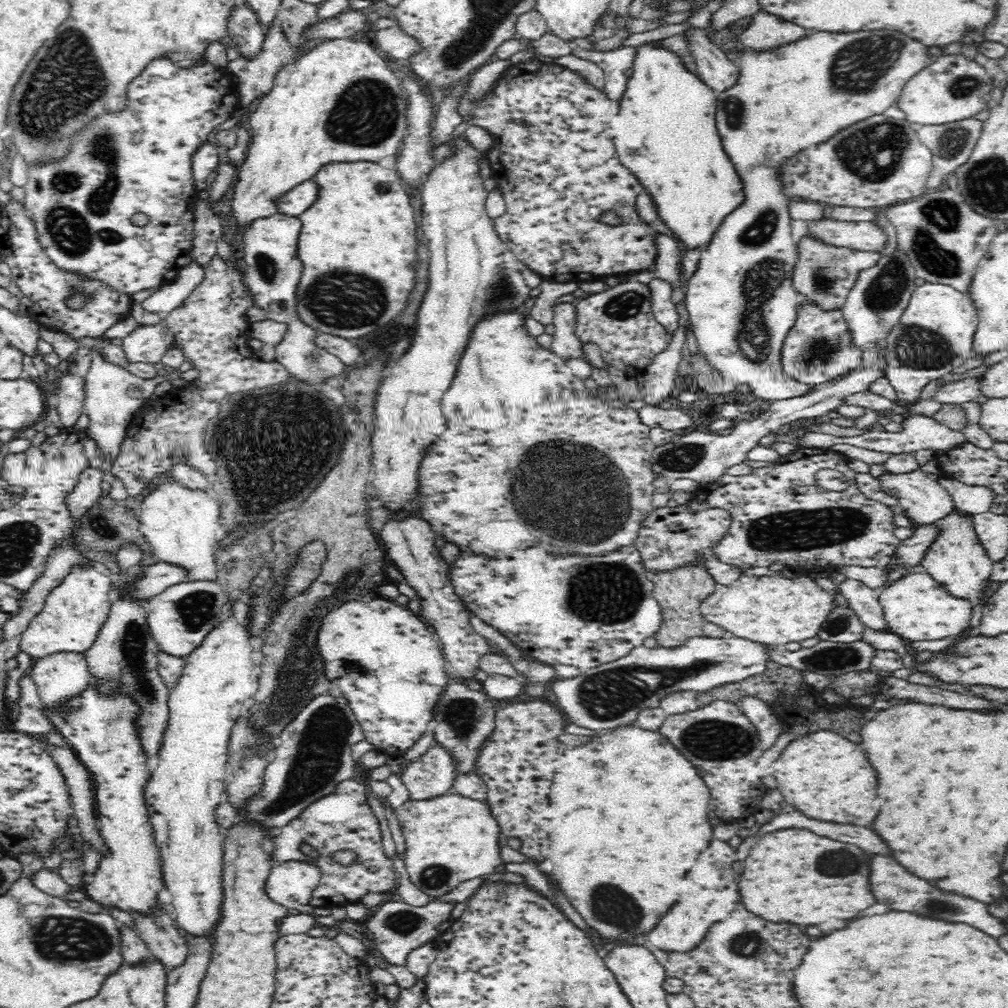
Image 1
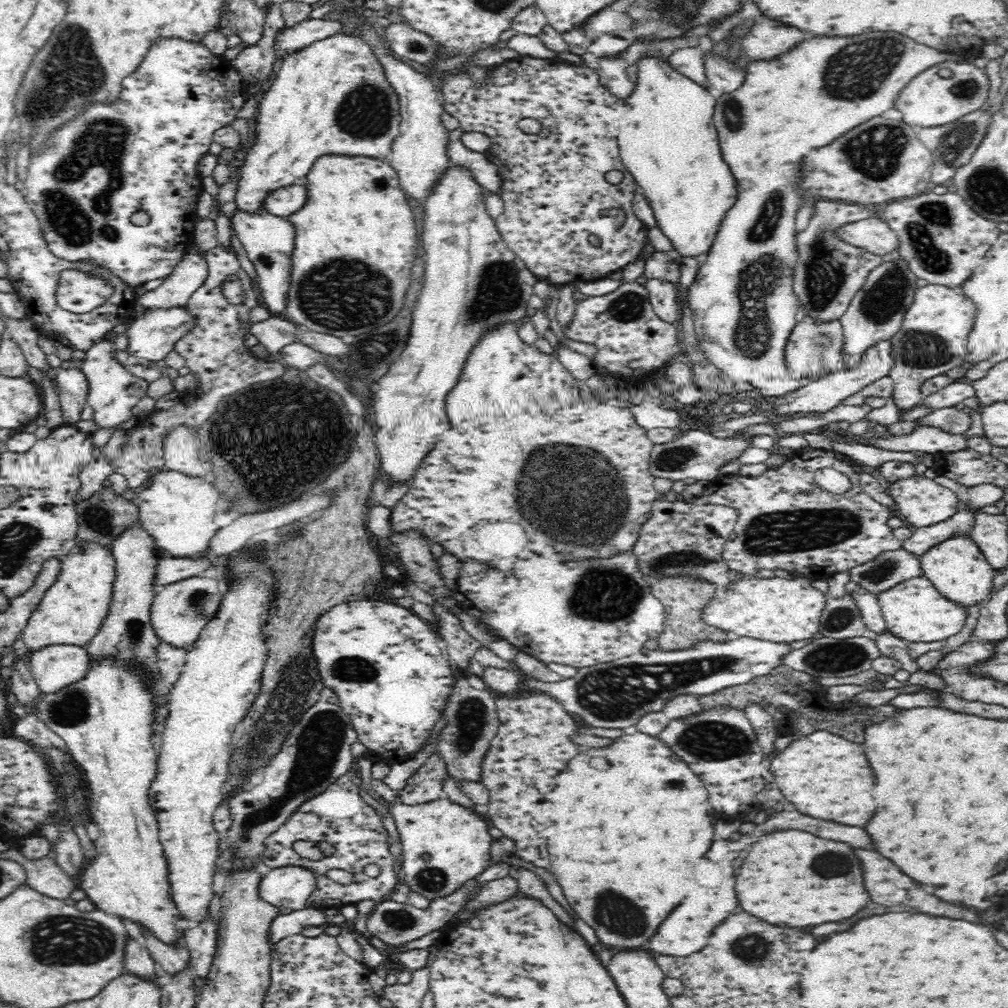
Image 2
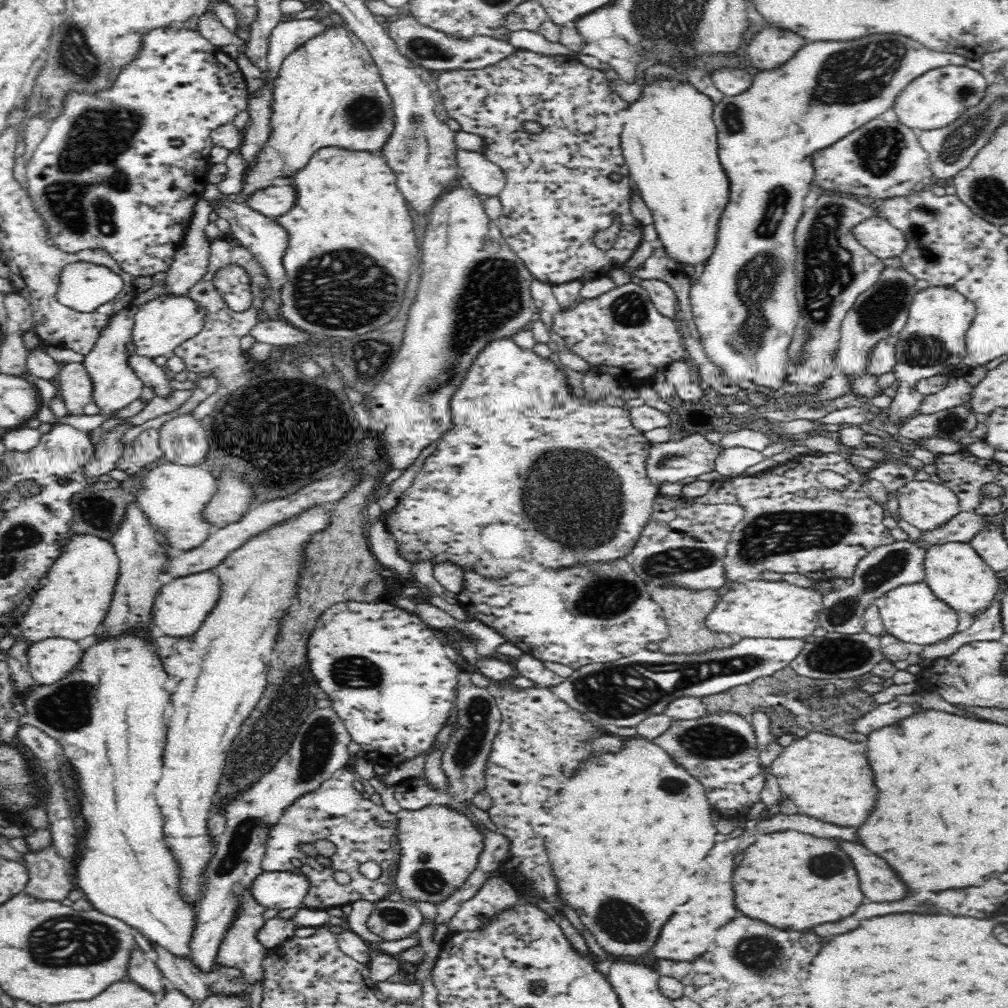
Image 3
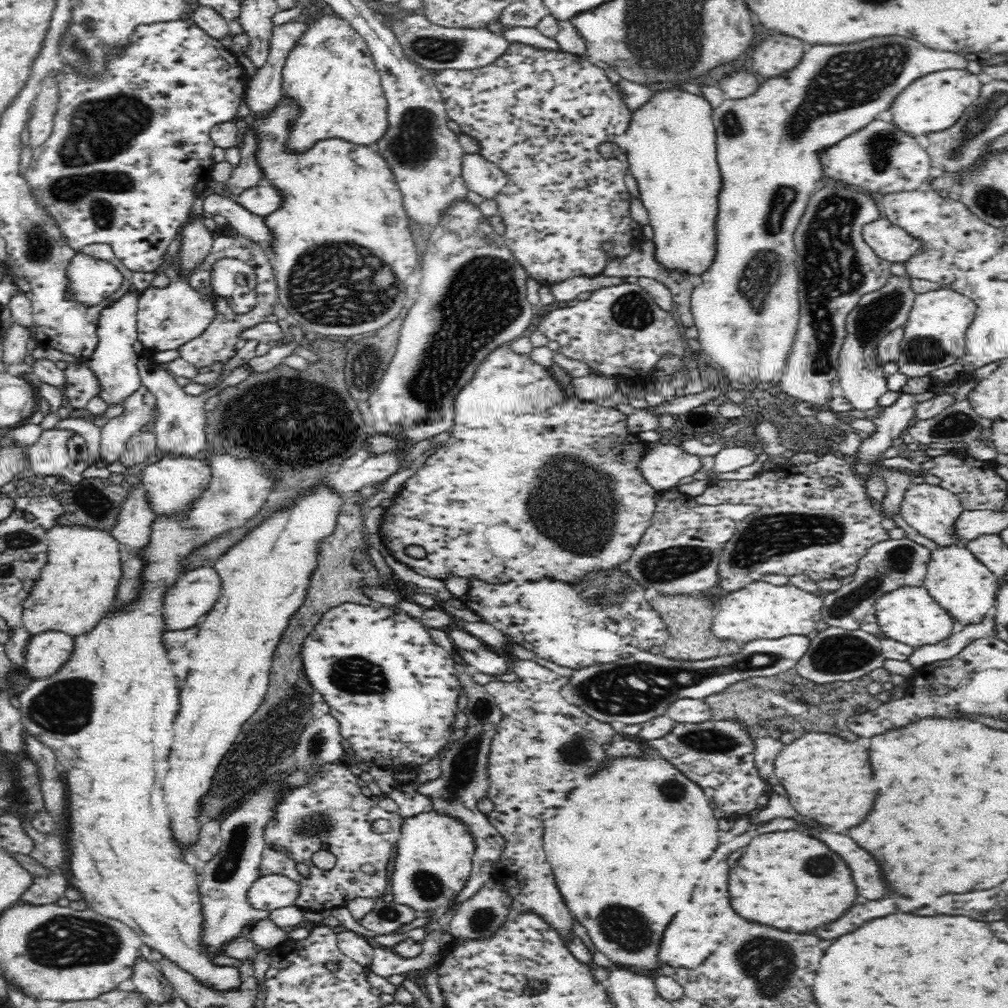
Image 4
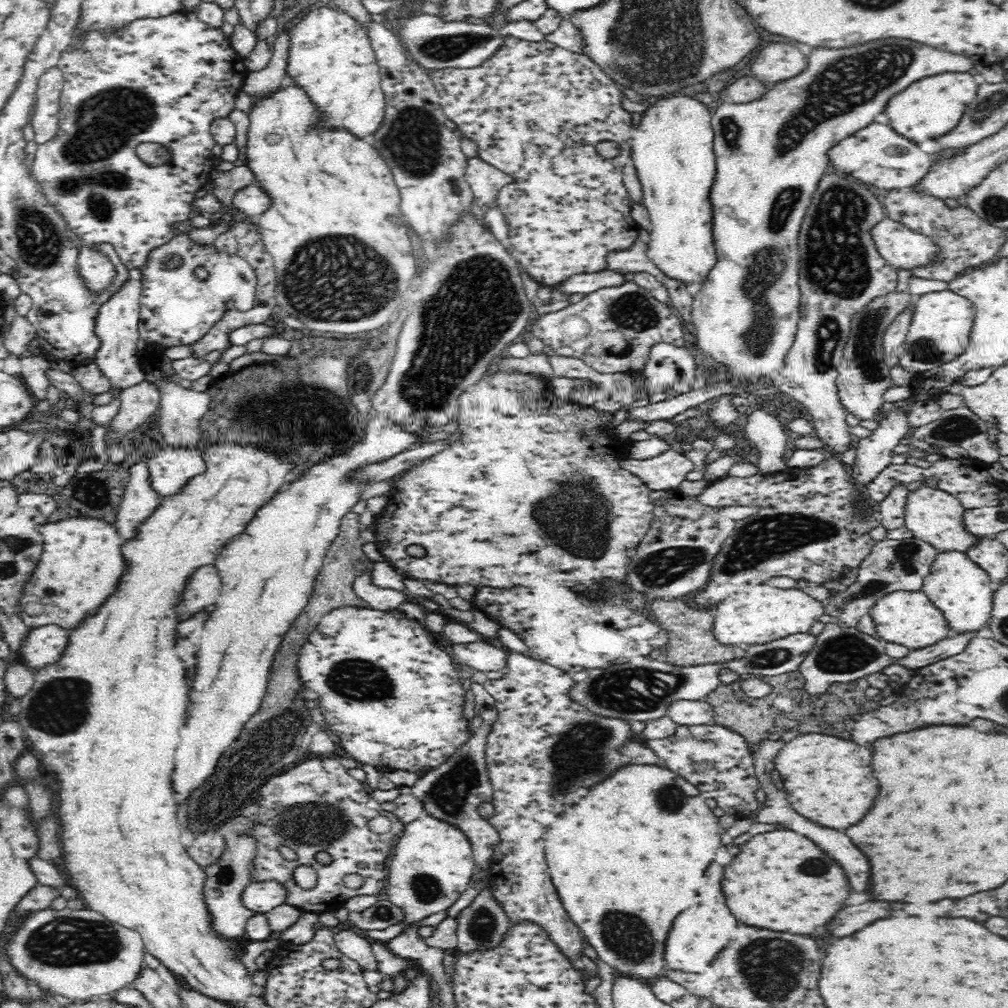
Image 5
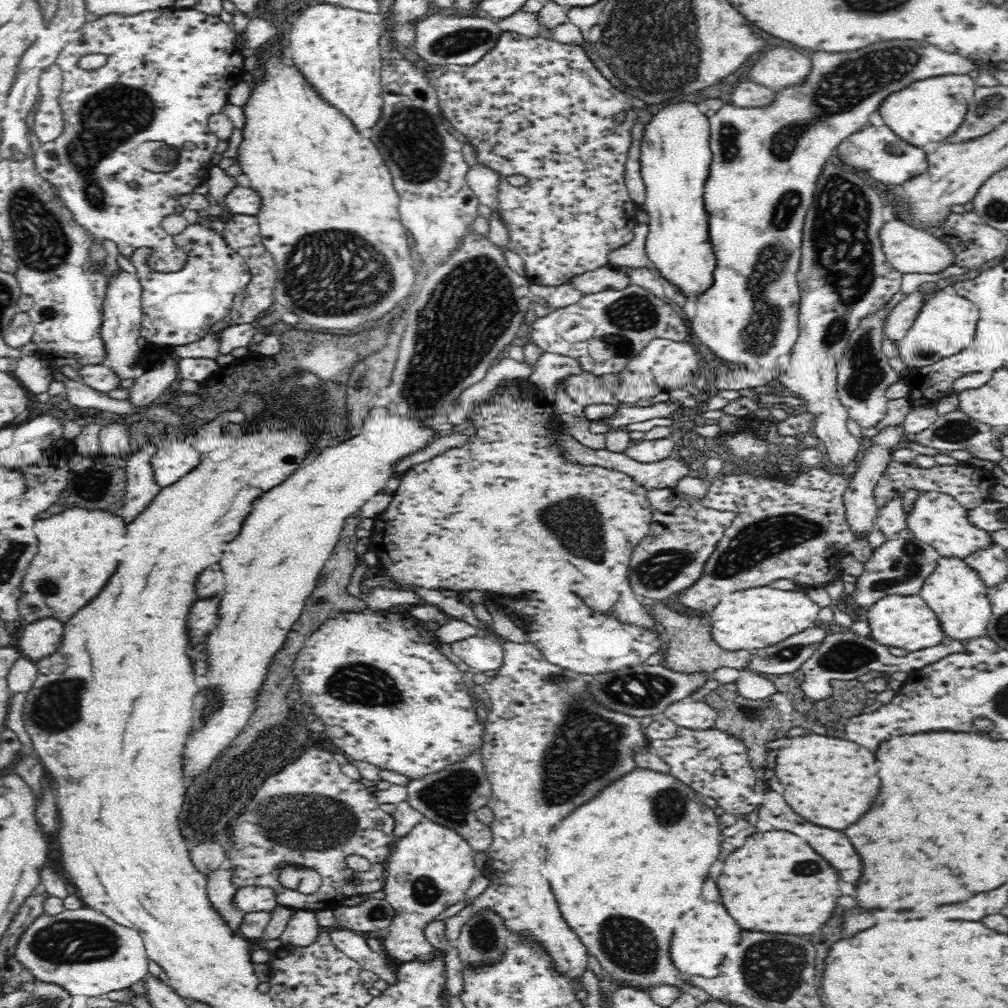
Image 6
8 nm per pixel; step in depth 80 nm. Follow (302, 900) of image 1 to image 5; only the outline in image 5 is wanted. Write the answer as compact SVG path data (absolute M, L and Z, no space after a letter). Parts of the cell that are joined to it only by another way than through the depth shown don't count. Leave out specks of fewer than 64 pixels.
M268 879L263 881L254 881L242 896L244 905L256 911L257 913L267 913L274 908L286 904L288 900L288 885L280 881Z

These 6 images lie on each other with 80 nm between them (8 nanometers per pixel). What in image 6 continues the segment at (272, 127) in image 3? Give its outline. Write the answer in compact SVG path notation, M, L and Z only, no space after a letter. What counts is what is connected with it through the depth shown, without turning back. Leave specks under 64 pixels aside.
M323 2L299 12L286 29L292 66L320 101L336 109L358 132L364 130L364 135L383 116L379 36L389 29L388 20L382 14Z

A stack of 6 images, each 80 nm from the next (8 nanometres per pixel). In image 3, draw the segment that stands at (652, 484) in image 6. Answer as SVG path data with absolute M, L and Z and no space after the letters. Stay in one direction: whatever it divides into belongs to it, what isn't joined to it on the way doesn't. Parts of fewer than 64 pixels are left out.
M704 433L690 434L678 441L668 441L653 444L646 460L646 472L656 486L678 482L684 478L696 478L714 472L718 456L727 448L720 443L708 440Z

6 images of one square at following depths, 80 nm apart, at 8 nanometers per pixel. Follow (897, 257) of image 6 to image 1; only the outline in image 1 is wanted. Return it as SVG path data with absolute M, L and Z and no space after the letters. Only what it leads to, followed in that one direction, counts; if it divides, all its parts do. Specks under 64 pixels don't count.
M832 218L811 220L806 226L808 238L818 240L826 247L846 248L856 251L882 251L888 236L874 221L841 221Z

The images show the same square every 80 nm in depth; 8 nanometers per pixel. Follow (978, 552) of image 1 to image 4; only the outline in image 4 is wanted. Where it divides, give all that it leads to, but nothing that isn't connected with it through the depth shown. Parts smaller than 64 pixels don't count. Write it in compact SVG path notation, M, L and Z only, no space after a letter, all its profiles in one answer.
M965 543L949 544L931 550L927 560L927 573L923 585L928 593L946 608L954 620L972 624L984 615L990 614L995 608L1000 580L990 571Z

